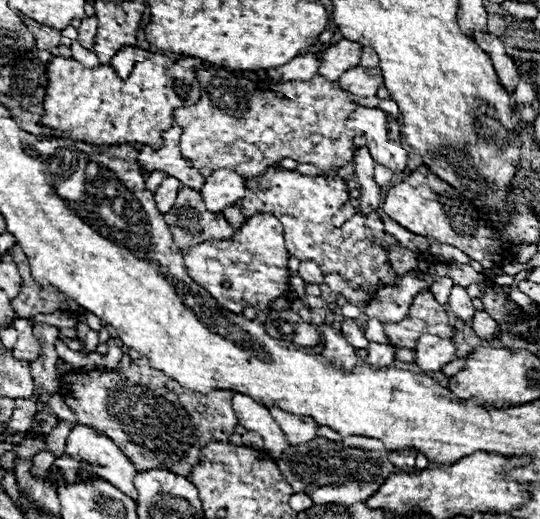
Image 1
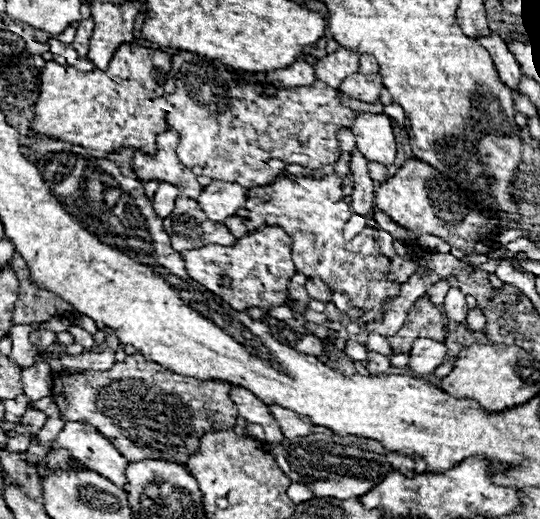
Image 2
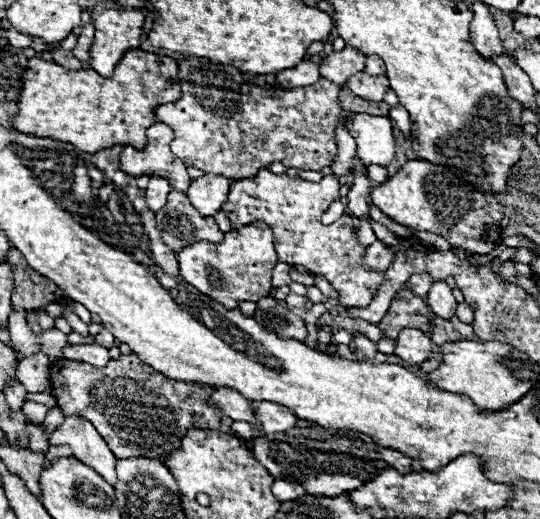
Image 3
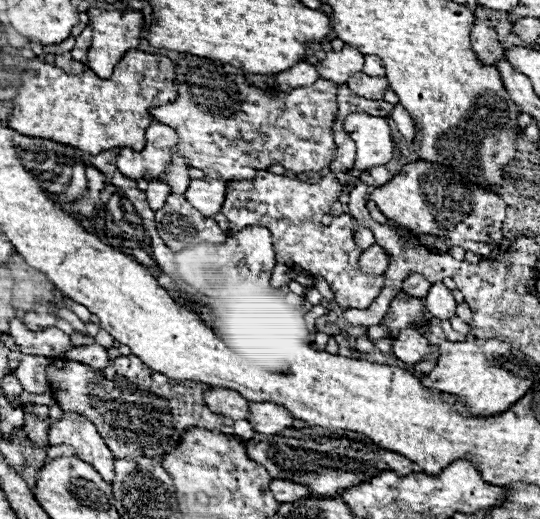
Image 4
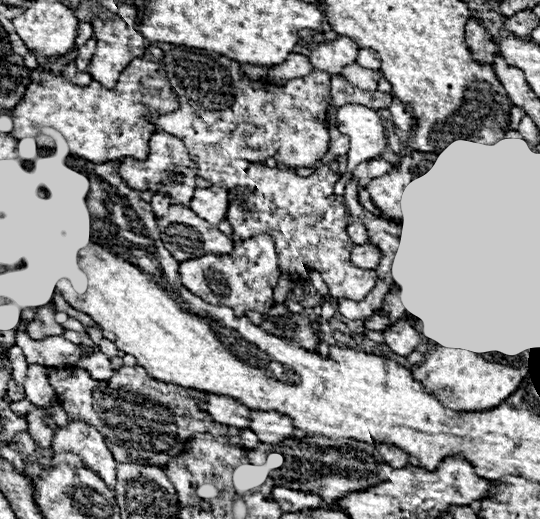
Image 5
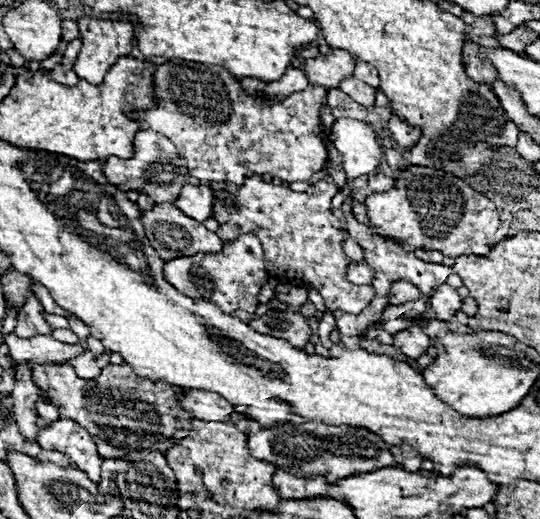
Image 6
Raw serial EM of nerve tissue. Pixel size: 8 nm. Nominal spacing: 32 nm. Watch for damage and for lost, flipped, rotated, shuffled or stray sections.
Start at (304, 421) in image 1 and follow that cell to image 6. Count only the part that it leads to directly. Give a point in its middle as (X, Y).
(268, 413)

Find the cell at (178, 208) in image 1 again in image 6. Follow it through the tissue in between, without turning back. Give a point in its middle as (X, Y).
(171, 235)

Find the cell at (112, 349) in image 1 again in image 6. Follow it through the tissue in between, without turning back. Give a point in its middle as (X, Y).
(85, 366)

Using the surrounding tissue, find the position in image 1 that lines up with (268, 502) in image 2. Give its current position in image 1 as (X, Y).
(268, 512)

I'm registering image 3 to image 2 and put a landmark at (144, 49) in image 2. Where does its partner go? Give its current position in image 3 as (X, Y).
(152, 55)

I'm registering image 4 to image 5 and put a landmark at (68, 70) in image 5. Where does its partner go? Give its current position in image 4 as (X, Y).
(63, 61)

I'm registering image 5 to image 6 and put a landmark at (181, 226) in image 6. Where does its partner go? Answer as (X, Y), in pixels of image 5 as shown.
(194, 229)

